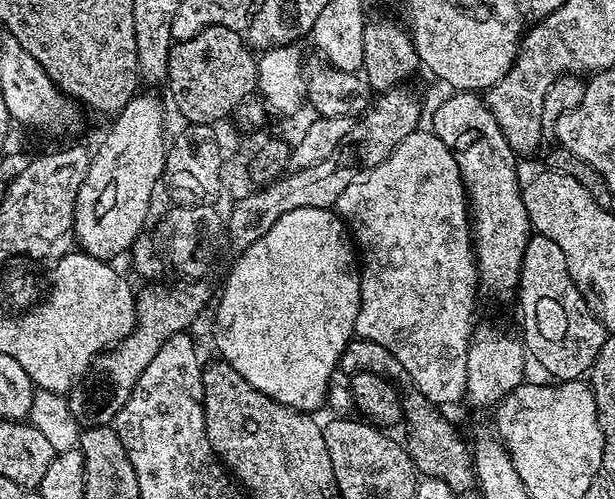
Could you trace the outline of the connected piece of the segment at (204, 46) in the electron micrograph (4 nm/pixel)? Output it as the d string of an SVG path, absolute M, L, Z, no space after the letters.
M213 25L170 50L166 80L178 113L191 125L217 126L255 96L258 57L237 29Z

